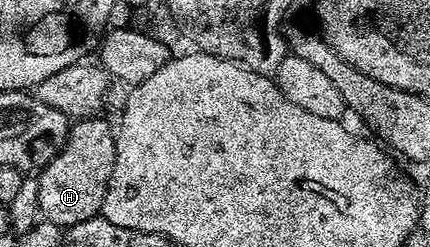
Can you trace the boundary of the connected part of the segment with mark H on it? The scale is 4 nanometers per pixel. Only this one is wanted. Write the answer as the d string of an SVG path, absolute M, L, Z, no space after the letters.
M81 118L70 127L65 145L51 158L51 162L40 169L38 182L38 206L44 219L58 224L62 230L70 228L75 222L87 222L87 218L98 215L105 201L107 186L115 166L117 138L114 129L102 118Z

